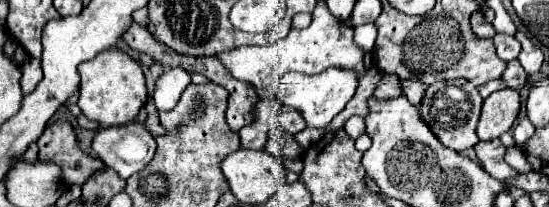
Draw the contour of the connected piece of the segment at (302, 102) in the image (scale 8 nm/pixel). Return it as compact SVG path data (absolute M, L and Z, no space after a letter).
M326 69L324 73L318 73L318 75L302 75L302 73L290 71L280 79L278 99L288 107L296 107L302 113L308 127L326 129L332 123L332 119L352 99L356 87L358 87L356 73L346 69Z

